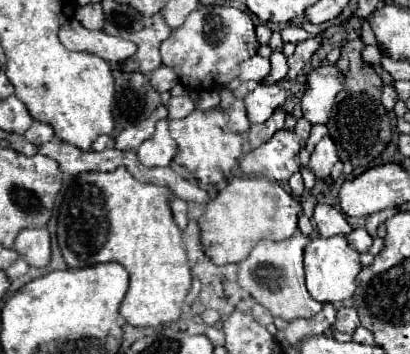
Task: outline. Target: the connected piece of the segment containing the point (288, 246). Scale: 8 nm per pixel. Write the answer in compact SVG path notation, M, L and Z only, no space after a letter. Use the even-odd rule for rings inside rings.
M295 233L291 239L285 241L271 241L261 239L251 255L239 263L239 283L241 287L261 305L265 305L275 317L283 317L285 321L293 321L297 317L313 317L321 311L321 303L313 301L305 287L305 273L303 273L303 249L309 243L309 237L303 233Z

